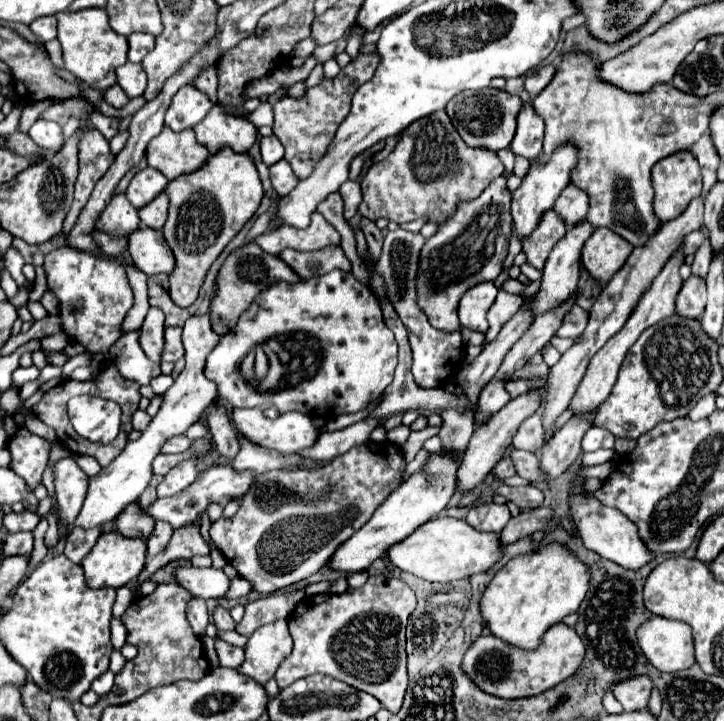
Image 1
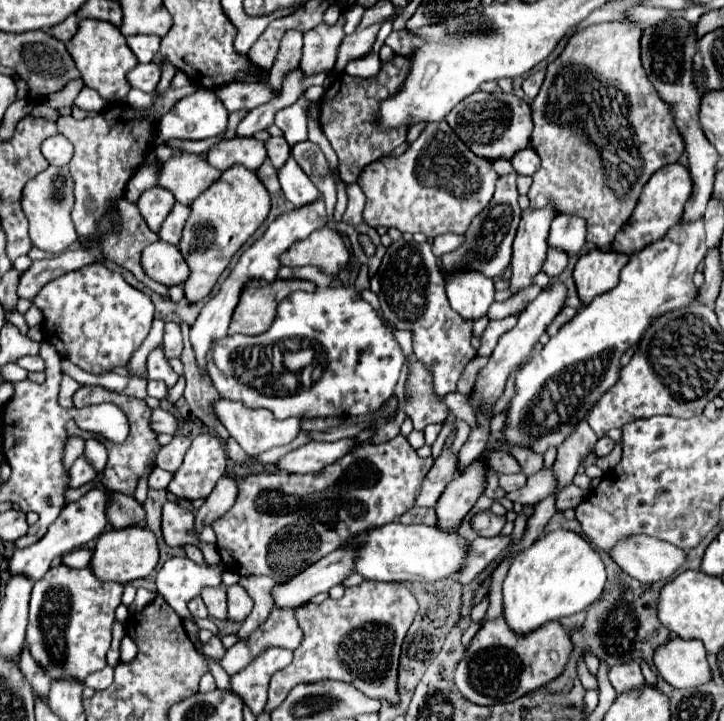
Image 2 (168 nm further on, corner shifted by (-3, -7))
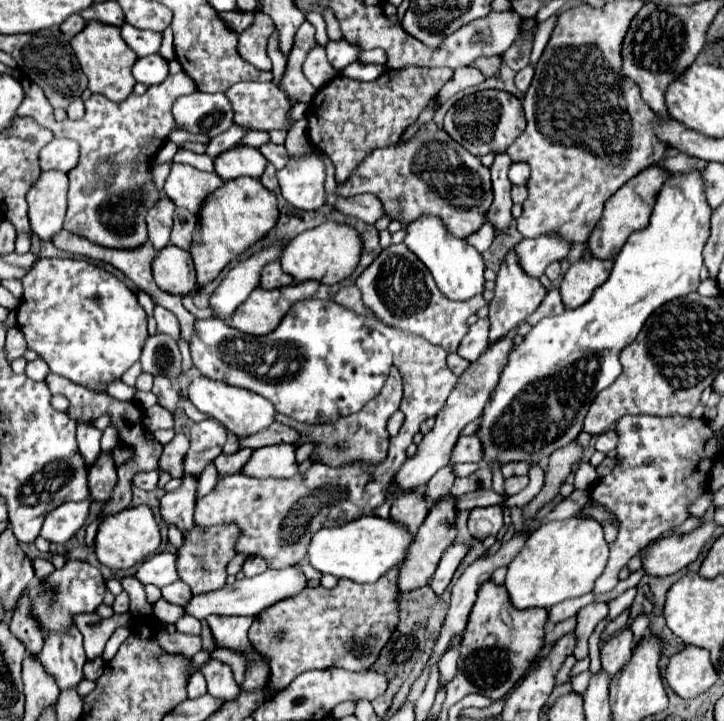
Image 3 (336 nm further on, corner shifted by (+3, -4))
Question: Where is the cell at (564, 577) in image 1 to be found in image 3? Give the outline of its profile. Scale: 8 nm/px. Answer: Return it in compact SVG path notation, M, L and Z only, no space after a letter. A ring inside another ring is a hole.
M566 518L546 522L532 532L522 552L508 564L506 590L510 602L518 610L544 606L550 608L568 598L592 592L596 578L604 572L608 562L608 544L604 540L602 524L594 518Z

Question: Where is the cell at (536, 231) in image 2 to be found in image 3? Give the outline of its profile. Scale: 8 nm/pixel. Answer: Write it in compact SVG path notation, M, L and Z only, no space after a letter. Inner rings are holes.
M514 248L506 254L506 258L500 264L500 272L496 278L496 296L490 302L490 344L496 342L498 338L502 338L506 332L514 330L520 322L524 322L544 300L546 290L540 284L540 280L536 280L536 276L528 276L528 272L524 272L520 268L520 264L516 264L516 252Z

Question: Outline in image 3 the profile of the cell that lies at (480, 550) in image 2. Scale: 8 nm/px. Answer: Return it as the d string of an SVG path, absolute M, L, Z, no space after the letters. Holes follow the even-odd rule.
M454 544L454 546L450 546L450 548L444 552L444 556L442 556L442 560L440 560L440 564L438 564L436 572L434 572L434 578L430 580L430 586L434 588L434 592L436 592L438 596L440 596L440 594L446 590L446 586L450 584L456 568L462 564L462 560L466 558L468 550L470 550L468 544Z

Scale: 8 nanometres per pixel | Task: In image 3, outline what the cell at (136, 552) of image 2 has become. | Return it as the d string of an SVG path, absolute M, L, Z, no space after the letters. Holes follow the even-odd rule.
M148 506L138 508L126 508L118 514L106 516L104 522L98 528L96 540L94 540L94 552L100 564L112 568L112 570L124 570L132 568L134 564L146 560L150 554L154 554L160 548L160 530L154 520L154 514Z

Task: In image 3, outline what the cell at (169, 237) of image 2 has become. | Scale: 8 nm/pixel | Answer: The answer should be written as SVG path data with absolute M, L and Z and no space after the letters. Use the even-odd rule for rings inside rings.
M176 208L176 220L172 224L170 242L186 250L192 240L192 230L196 228L196 224L198 224L198 216L192 216L192 212L182 212L180 208Z

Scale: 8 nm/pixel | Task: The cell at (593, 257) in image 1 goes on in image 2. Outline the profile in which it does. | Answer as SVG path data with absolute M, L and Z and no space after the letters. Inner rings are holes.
M598 251L582 255L574 267L574 283L582 305L588 305L596 295L602 295L618 285L620 271L630 257L614 251Z

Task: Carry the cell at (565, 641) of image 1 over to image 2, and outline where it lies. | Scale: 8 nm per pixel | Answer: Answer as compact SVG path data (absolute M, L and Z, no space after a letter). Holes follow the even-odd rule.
M504 617L486 619L470 641L464 659L458 663L454 683L462 697L474 705L512 703L520 695L546 685L548 679L556 679L562 673L562 667L566 667L570 651L570 635L558 621L518 635L506 625Z

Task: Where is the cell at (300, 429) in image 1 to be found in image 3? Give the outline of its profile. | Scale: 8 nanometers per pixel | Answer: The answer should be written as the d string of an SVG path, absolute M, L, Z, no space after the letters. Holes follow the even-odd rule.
M198 376L190 382L188 398L200 412L210 414L212 418L222 422L230 432L234 432L240 438L258 434L258 432L266 430L268 426L272 426L276 422L276 418L274 418L276 410L266 398L262 398L262 396L250 392L250 390L244 390L244 388L236 388L236 386L228 386L228 384L222 384L222 382L208 380L204 376Z

